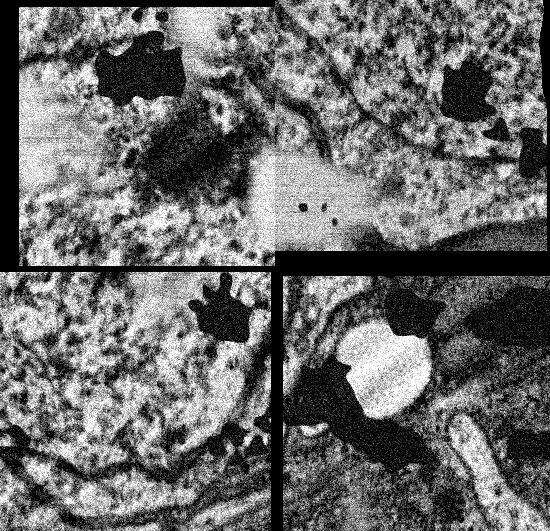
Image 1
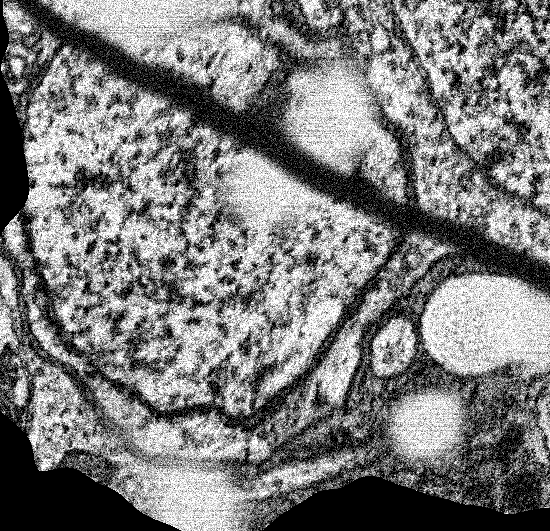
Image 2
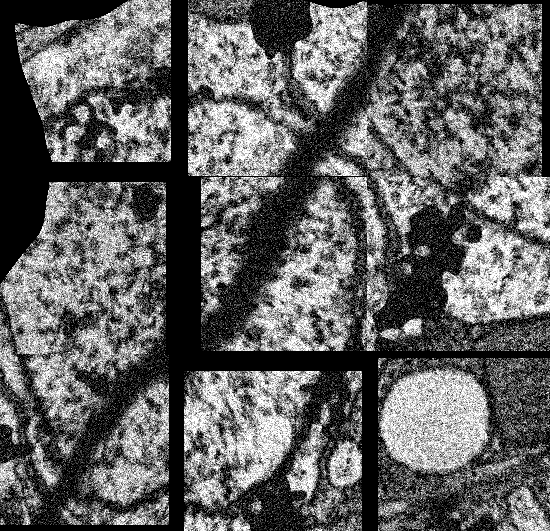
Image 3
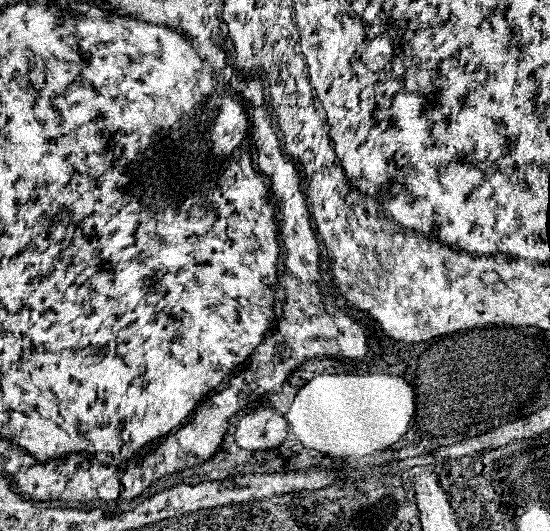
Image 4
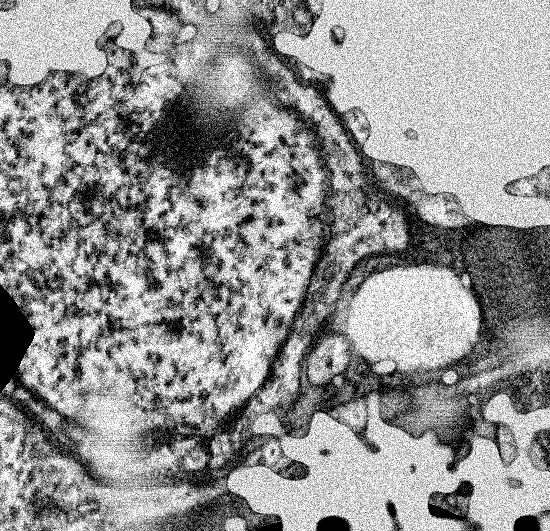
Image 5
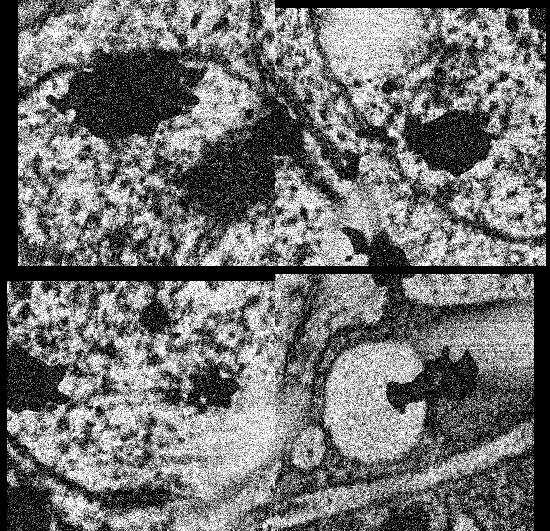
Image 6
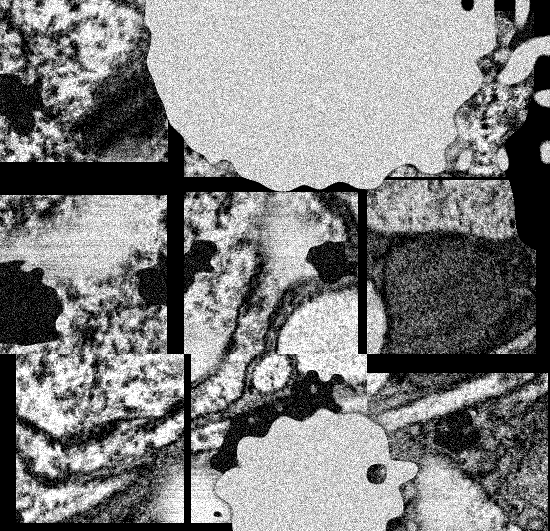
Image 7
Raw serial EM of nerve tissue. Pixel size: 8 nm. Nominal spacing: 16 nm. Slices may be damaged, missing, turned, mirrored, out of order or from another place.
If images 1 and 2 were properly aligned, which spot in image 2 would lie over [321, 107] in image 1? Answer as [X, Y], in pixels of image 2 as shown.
[412, 130]

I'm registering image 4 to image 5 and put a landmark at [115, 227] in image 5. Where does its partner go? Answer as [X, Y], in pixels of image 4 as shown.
[69, 256]

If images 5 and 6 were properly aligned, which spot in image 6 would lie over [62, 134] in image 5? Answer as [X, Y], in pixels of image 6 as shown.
[96, 174]

